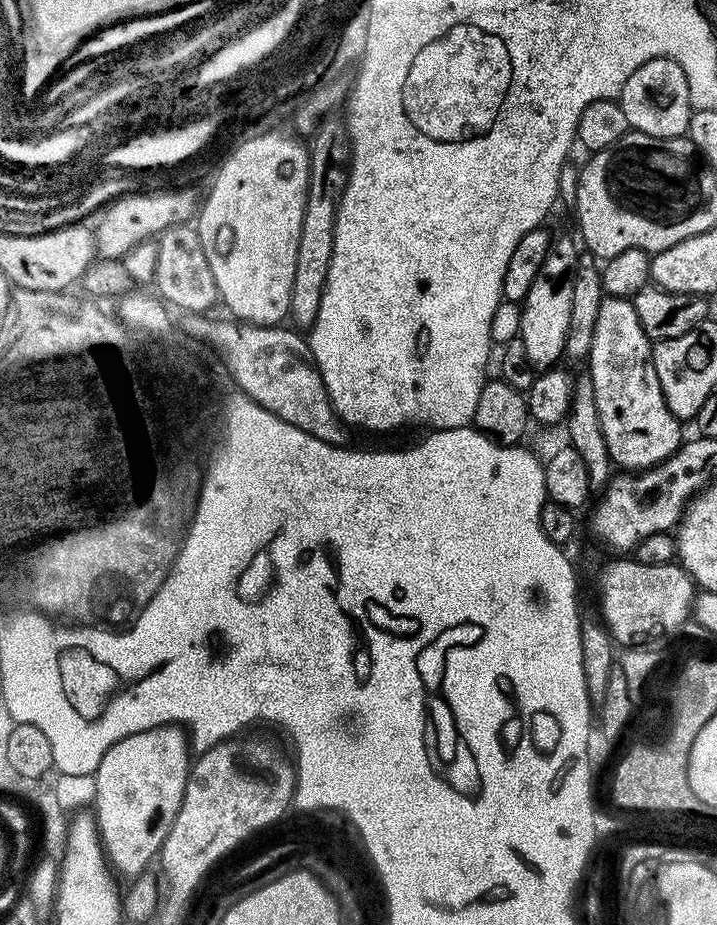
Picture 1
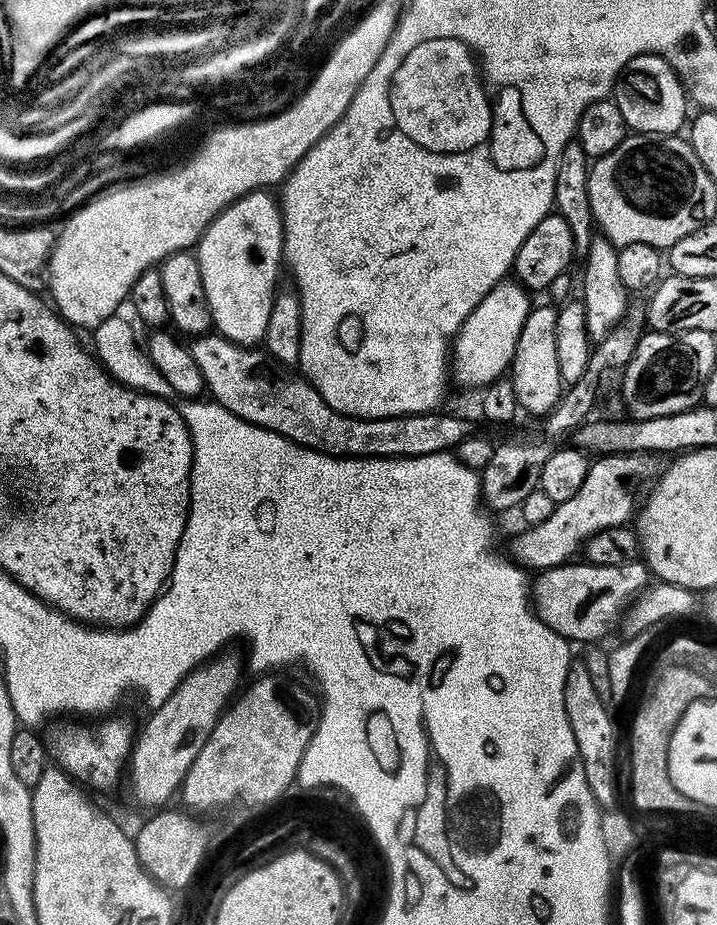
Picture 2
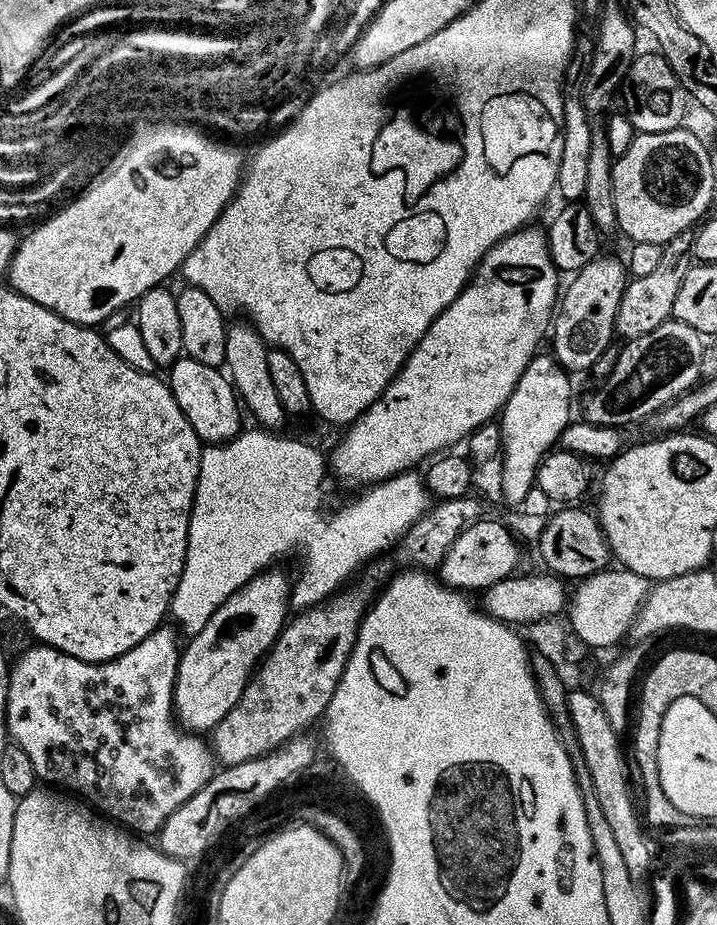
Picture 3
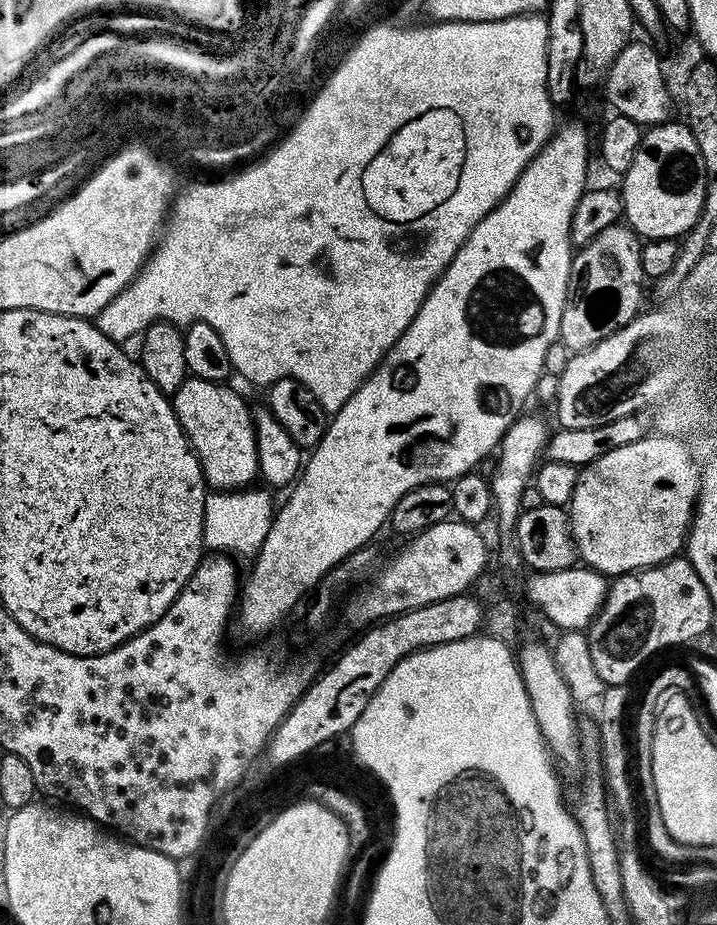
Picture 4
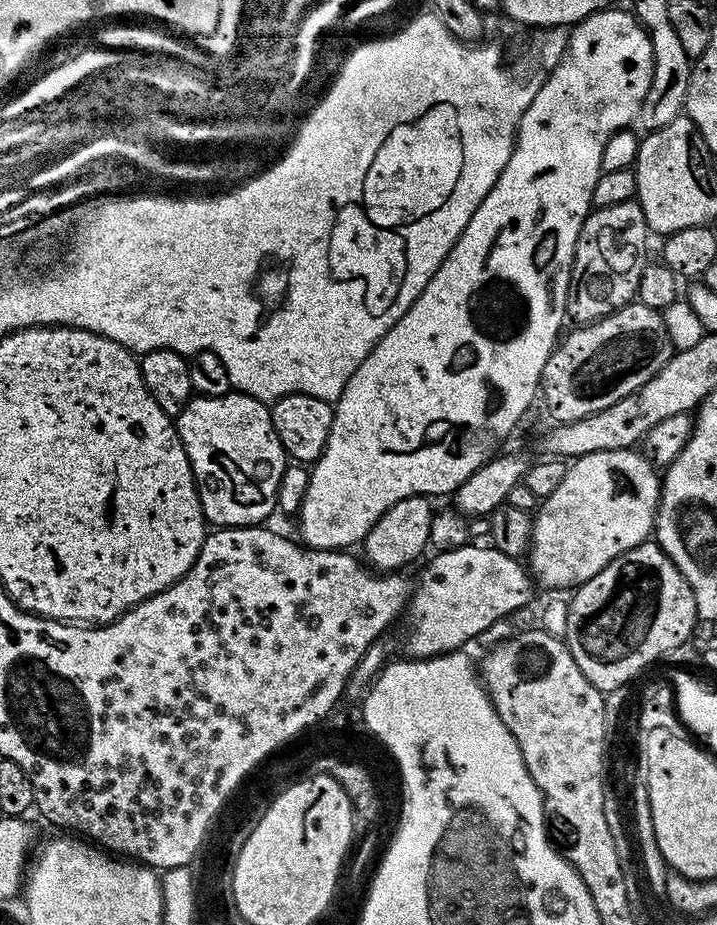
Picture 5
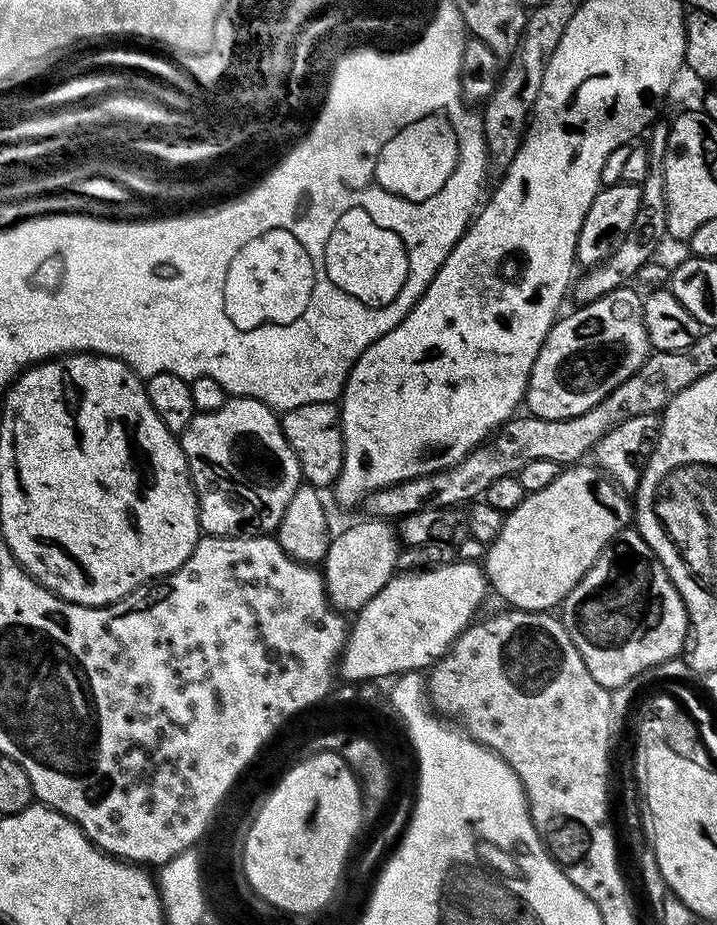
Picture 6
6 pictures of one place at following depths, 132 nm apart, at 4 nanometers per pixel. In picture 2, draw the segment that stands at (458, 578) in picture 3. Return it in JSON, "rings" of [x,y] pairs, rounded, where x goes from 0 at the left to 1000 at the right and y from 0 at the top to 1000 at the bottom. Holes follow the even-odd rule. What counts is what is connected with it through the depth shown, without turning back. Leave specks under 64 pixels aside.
{"rings":[[[855,489],[827,496],[812,526],[796,538],[789,538],[789,543],[778,545],[762,564],[729,572],[732,575],[714,588],[713,604],[736,616],[775,614],[780,610],[794,609],[802,602],[798,600],[802,597],[805,600],[828,577],[874,568],[890,549],[887,531],[898,522],[914,520],[918,514],[915,497],[907,489]]]}

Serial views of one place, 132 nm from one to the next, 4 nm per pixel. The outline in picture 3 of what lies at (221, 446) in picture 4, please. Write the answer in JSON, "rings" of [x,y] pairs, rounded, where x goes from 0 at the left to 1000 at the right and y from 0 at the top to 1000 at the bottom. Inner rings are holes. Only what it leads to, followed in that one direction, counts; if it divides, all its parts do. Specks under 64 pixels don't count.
{"rings":[[[252,387],[241,391],[233,403],[232,414],[240,423],[243,435],[248,435],[254,448],[259,448],[259,456],[271,461],[276,474],[286,481],[311,480],[335,470],[338,437],[324,412],[307,398],[294,398],[264,387]]]}

